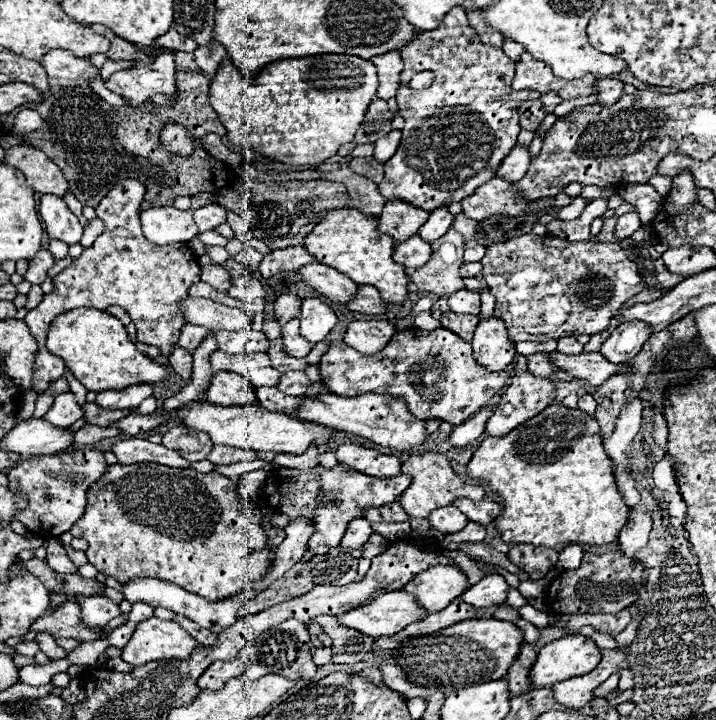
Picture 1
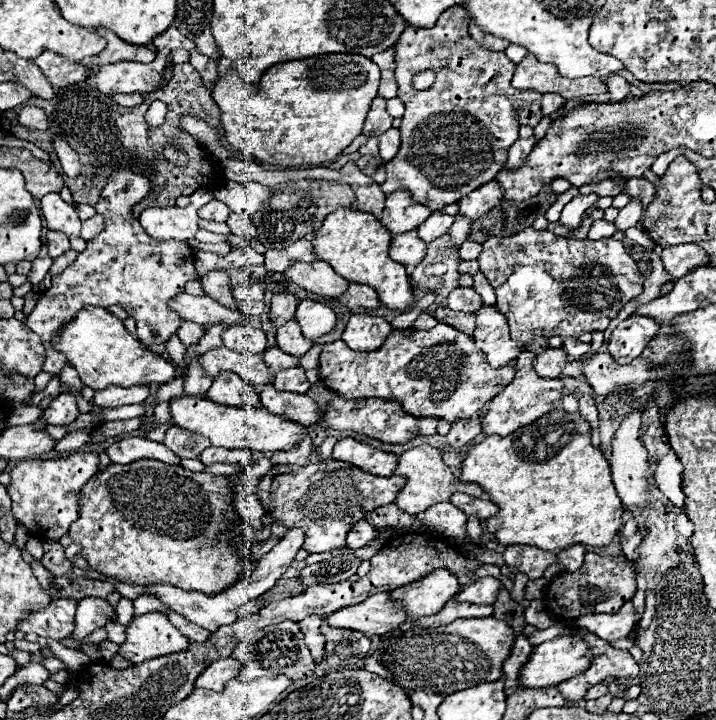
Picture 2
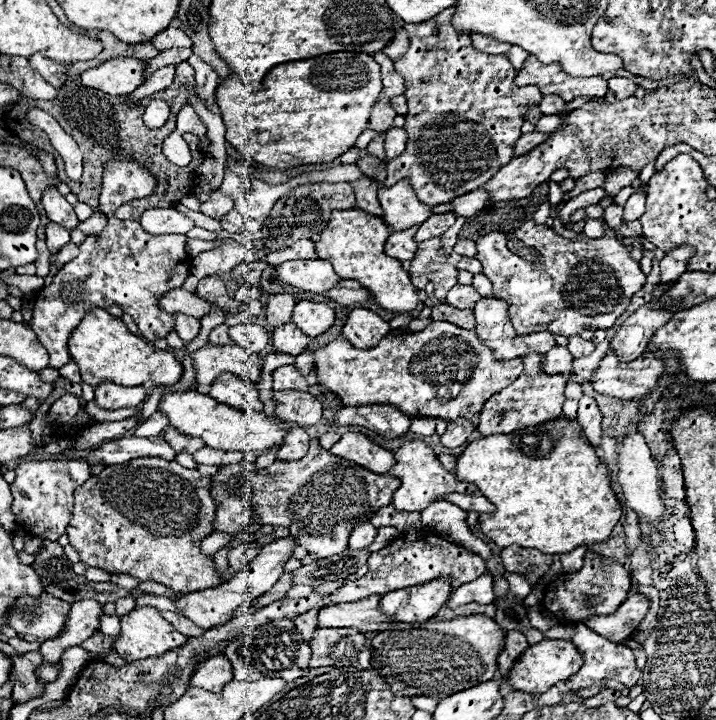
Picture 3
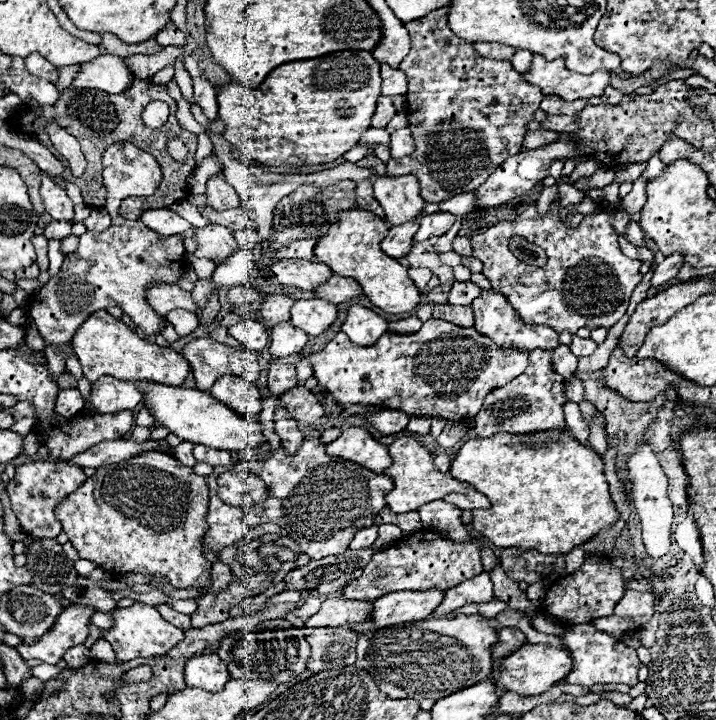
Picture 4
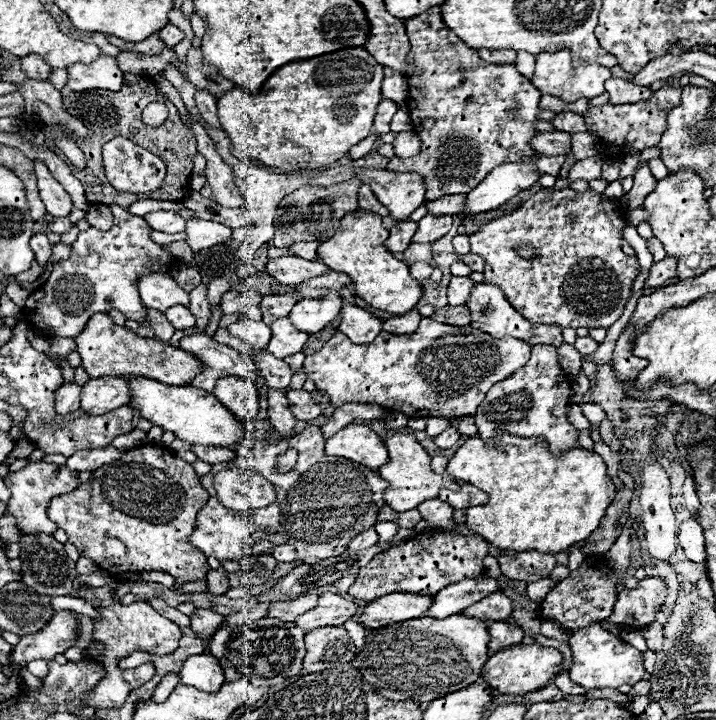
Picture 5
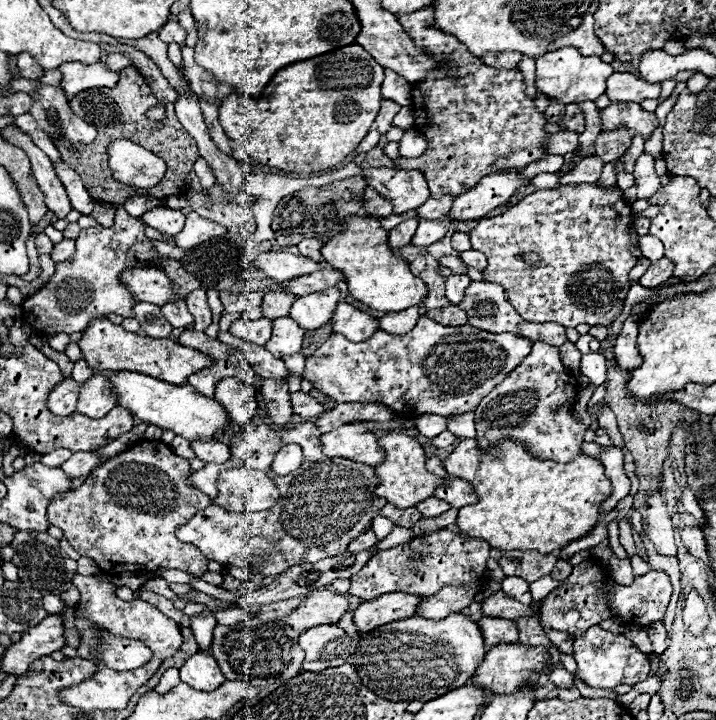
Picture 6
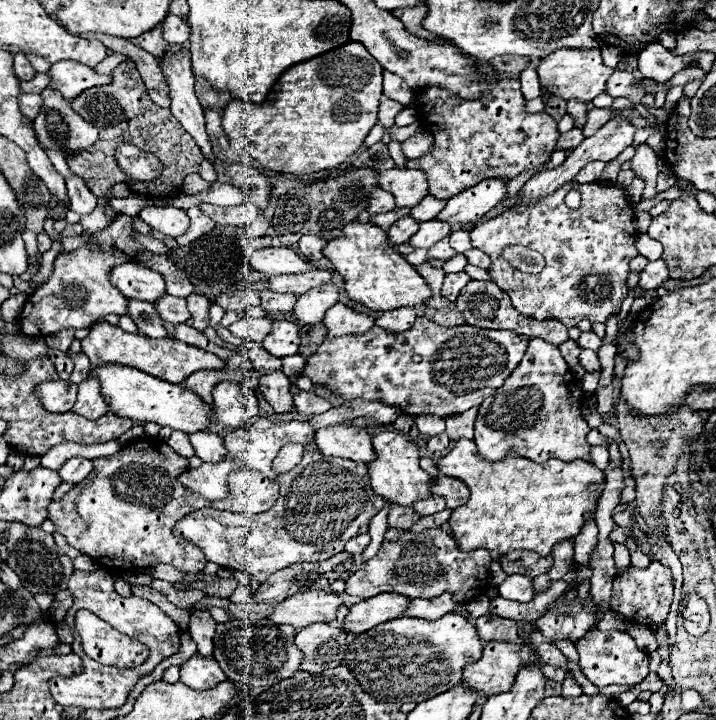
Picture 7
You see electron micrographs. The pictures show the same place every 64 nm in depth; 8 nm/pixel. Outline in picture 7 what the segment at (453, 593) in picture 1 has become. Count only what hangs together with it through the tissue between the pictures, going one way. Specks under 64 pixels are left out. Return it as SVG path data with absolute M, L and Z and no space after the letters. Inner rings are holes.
M380 594L376 598L362 600L350 608L342 630L352 634L362 634L378 624L400 618L404 616L410 600L412 598L406 598L402 594Z

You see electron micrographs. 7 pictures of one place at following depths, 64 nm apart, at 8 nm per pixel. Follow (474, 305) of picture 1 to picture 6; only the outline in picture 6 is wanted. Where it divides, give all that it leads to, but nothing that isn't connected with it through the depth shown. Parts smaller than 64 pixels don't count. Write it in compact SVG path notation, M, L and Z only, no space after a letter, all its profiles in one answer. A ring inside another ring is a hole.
M452 274L446 280L446 298L450 300L450 304L458 306L464 300L464 290L468 288L472 280L466 274Z

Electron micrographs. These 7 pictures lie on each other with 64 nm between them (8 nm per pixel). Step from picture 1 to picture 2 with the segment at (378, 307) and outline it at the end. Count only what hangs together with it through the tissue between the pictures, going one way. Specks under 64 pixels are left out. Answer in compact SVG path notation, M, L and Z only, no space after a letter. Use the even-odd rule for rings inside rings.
M350 284L348 292L340 296L338 302L348 308L366 308L366 310L374 310L380 306L376 290L364 284Z

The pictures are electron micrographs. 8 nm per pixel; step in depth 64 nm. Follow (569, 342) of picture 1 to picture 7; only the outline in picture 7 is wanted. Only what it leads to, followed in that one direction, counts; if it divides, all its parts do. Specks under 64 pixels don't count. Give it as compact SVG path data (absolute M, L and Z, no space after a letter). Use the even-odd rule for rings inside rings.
M582 332L582 336L578 338L578 346L582 350L598 350L600 344L602 344L602 340L594 332Z

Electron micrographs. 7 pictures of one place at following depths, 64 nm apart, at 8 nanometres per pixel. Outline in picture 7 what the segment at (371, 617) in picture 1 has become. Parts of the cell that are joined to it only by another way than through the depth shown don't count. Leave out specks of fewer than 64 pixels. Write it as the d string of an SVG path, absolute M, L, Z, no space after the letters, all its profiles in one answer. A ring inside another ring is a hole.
M308 590L290 596L286 602L280 602L270 620L278 624L288 622L296 630L302 630L312 622L332 622L342 604L344 600L334 592Z

